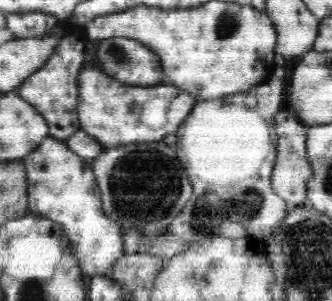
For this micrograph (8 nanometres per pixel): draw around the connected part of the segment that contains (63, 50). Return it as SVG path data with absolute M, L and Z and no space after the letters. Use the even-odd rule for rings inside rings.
M66 19L64 23L64 37L60 37L60 43L56 45L56 51L50 55L50 59L46 61L38 71L34 71L28 79L24 80L16 89L17 94L22 99L31 103L40 115L47 119L48 127L50 127L50 137L66 144L66 140L70 135L74 135L80 130L78 107L78 75L80 75L81 65L84 64L84 51L89 43L87 32L84 28Z

